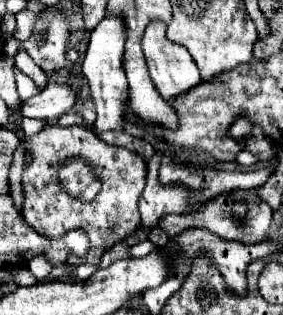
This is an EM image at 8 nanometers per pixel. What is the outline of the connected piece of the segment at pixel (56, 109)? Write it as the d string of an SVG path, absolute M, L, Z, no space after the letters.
M49 83L39 95L23 103L21 113L23 117L55 121L63 113L69 113L69 109L77 103L77 99L79 99L79 93L71 85Z

